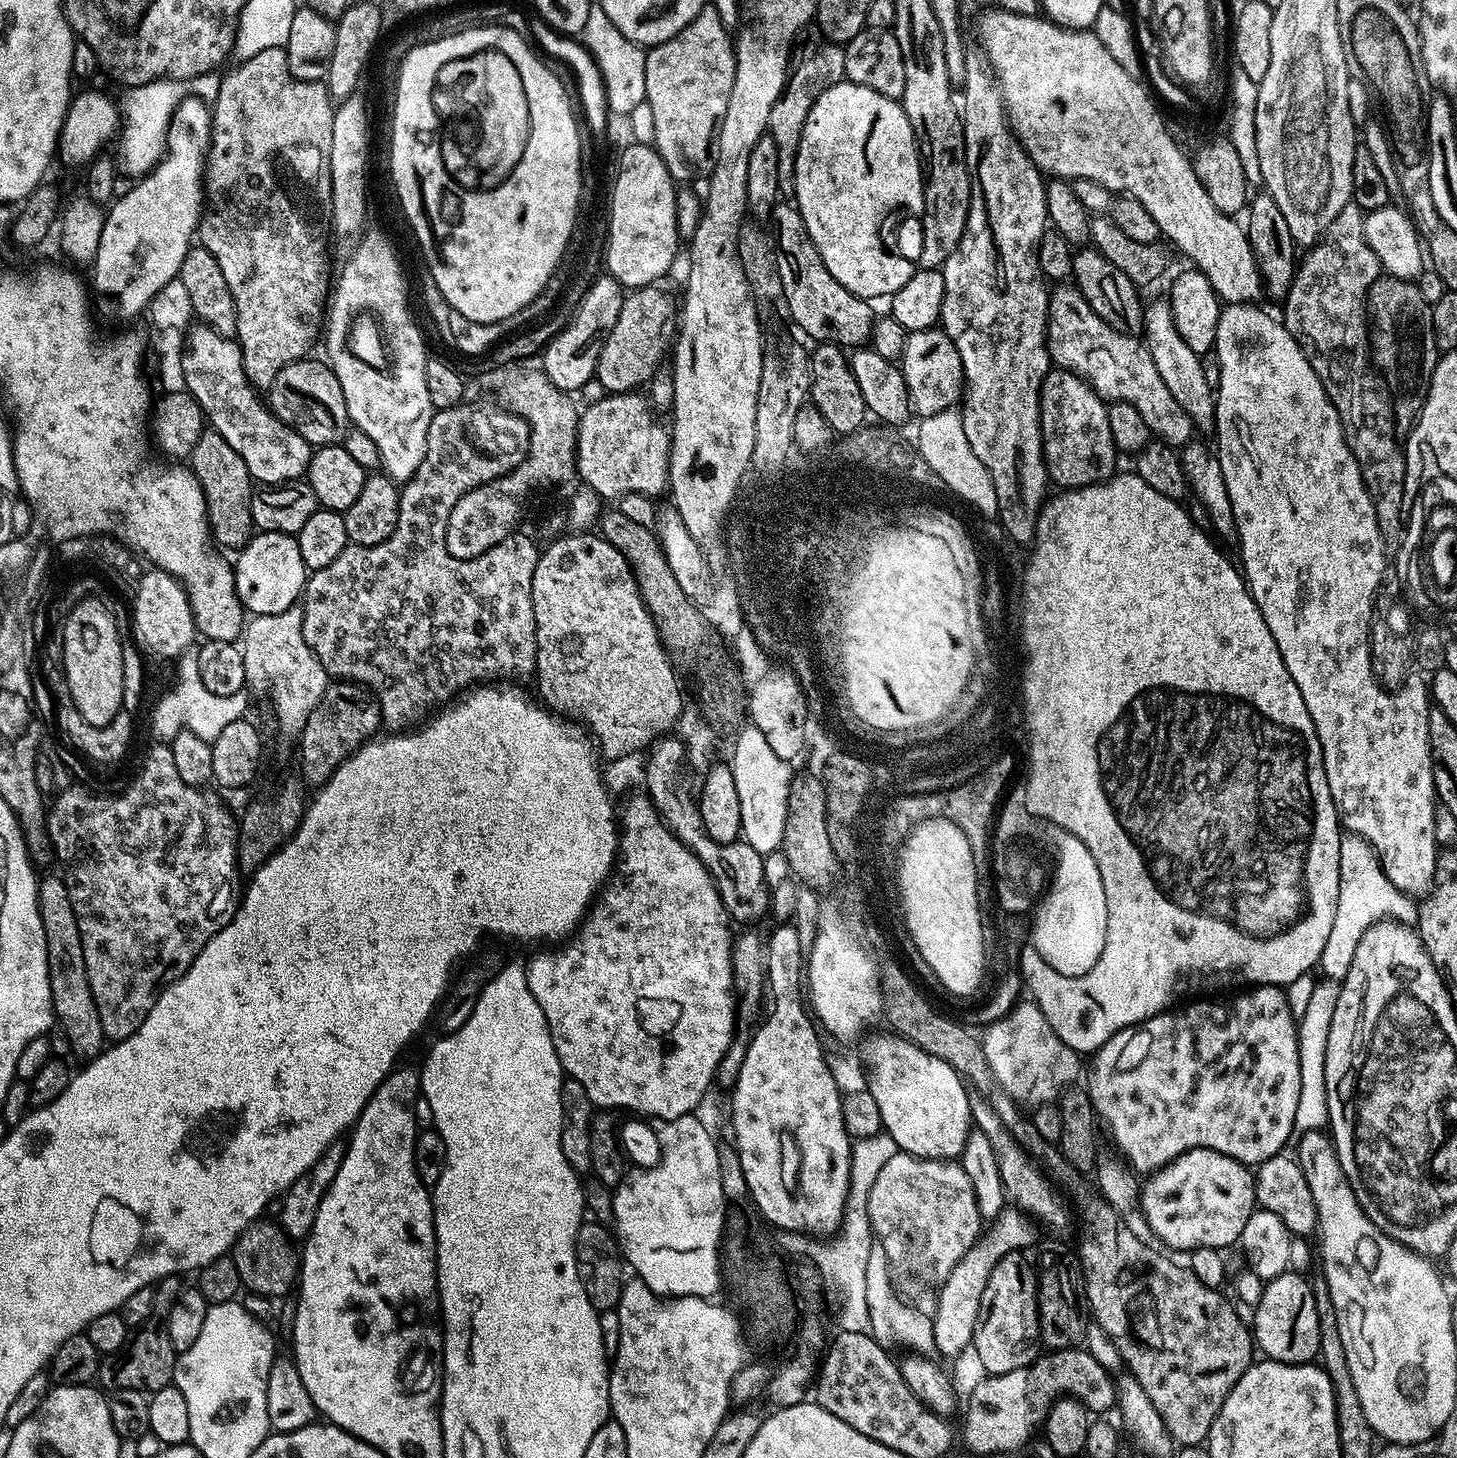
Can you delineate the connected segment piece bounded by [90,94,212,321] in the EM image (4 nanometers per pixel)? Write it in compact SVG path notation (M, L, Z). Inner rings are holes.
M191 94L185 96L182 103L180 103L179 106L176 107L176 109L174 110L174 114L172 115L172 121L170 122L170 126L168 127L168 146L164 150L164 159L158 161L158 163L156 163L156 167L153 168L152 171L149 172L147 176L139 177L139 179L135 181L133 189L130 190L130 192L126 194L125 197L112 200L110 207L107 209L106 215L104 217L104 225L102 226L102 236L99 239L97 254L91 260L91 263L90 263L90 269L92 269L92 284L90 280L90 288L91 288L91 291L94 293L94 312L95 312L95 315L99 317L101 321L103 321L102 319L104 320L132 320L135 318L135 316L140 316L140 315L142 315L143 317L145 315L146 309L149 307L149 304L151 300L154 298L154 296L158 294L158 292L162 290L162 288L166 286L166 284L170 282L171 279L179 277L180 267L182 266L182 262L186 258L186 254L188 253L189 248L193 247L194 237L197 235L197 232L200 226L200 214L201 212L204 211L204 157L208 155L208 144L211 140L212 140L212 114L211 114L209 105L205 103L205 101Z

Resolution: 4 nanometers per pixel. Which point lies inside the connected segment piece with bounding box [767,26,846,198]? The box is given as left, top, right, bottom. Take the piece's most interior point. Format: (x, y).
(816, 63)

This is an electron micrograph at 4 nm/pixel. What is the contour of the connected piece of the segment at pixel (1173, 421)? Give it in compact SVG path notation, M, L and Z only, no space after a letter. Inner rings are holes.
M1060 286L1048 298L1047 346L1051 363L1080 376L1105 402L1129 403L1138 410L1149 433L1169 446L1183 446L1193 439L1191 418L1170 398L1143 339L1110 327L1086 302L1075 286Z

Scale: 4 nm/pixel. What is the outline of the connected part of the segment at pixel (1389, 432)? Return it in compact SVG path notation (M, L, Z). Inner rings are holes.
M1349 202L1342 210L1342 214L1338 214L1338 218L1330 222L1319 242L1299 257L1292 285L1282 301L1284 307L1282 323L1286 330L1290 330L1298 346L1302 346L1310 366L1314 366L1314 374L1318 374L1334 410L1338 412L1346 442L1362 470L1366 490L1372 496L1380 531L1391 534L1396 531L1399 533L1402 528L1400 511L1403 513L1406 508L1404 499L1406 462L1401 441L1396 441L1398 436L1394 431L1392 419L1392 399L1370 355L1370 321L1366 311L1366 297L1372 289L1372 283L1380 279L1382 269L1374 250L1370 250L1364 237L1365 215L1363 208Z

